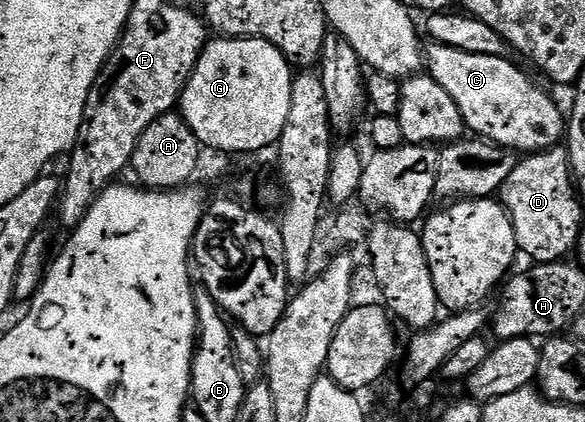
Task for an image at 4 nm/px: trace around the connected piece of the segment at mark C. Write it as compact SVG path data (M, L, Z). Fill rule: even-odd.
M438 44L430 45L430 47L430 50L429 47L427 50L428 77L434 78L447 92L447 96L451 96L455 104L459 104L459 112L463 116L466 127L474 135L525 156L538 154L540 150L552 150L566 137L567 118L564 113L561 115L556 100L547 91L540 90L515 63L509 62L508 57L472 54L463 52L459 48Z

